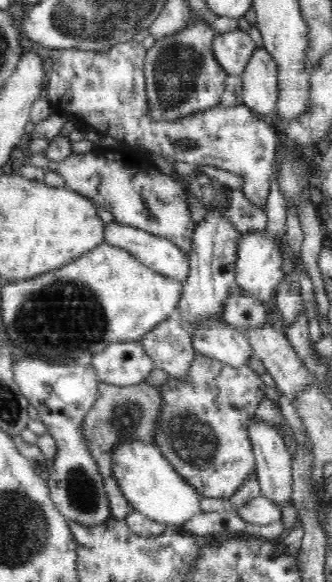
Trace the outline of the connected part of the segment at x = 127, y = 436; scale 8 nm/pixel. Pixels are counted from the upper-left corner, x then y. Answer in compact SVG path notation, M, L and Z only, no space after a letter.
M101 383L96 402L91 411L83 420L81 438L85 441L94 464L104 477L112 476L110 452L117 444L129 441L147 441L154 443L153 434L157 428L156 419L161 412L161 397L159 388L149 384L140 383L131 386L116 386Z

